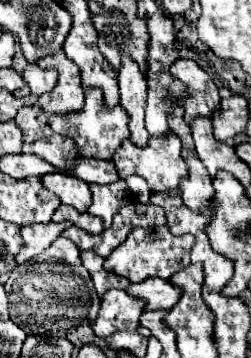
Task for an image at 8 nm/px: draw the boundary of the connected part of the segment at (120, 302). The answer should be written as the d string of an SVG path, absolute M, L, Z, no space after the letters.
M110 289L102 297L102 307L94 323L94 333L98 337L110 337L116 331L136 331L140 327L140 315L144 311L144 301L128 295L120 289Z

